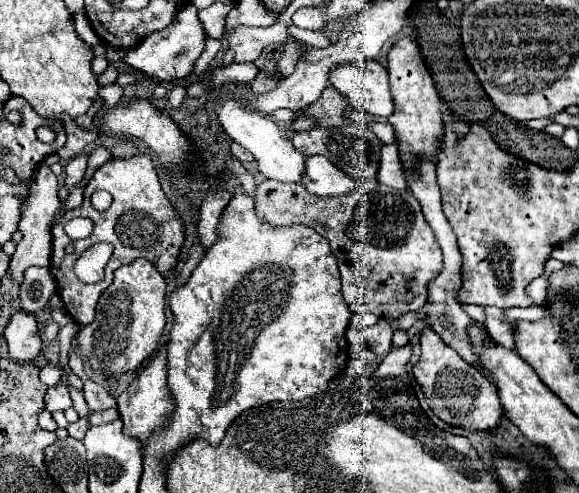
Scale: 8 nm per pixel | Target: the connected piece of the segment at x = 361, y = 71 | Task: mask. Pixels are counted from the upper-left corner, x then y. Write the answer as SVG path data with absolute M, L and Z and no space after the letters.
M358 60L354 64L342 64L330 72L330 84L342 96L348 96L350 104L360 112L364 110L372 116L390 116L394 112L394 100L388 86L388 72L378 60Z

